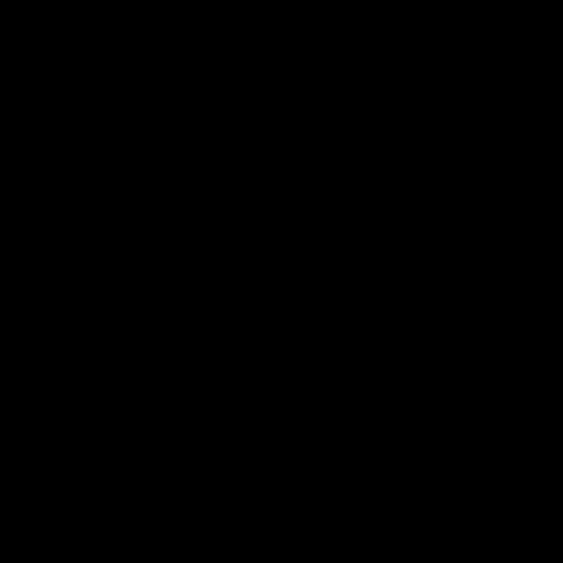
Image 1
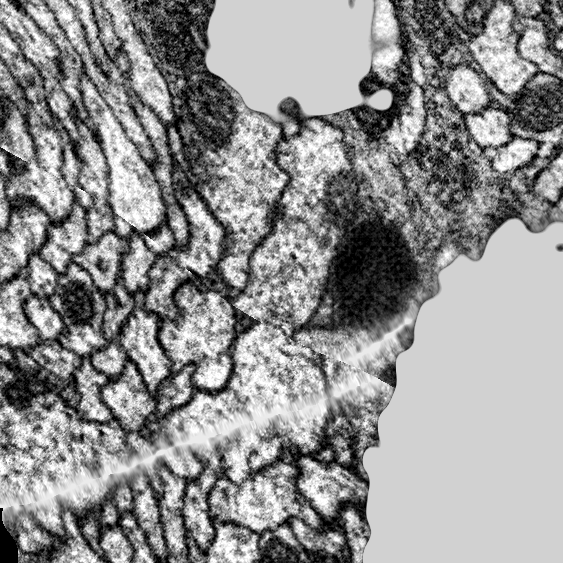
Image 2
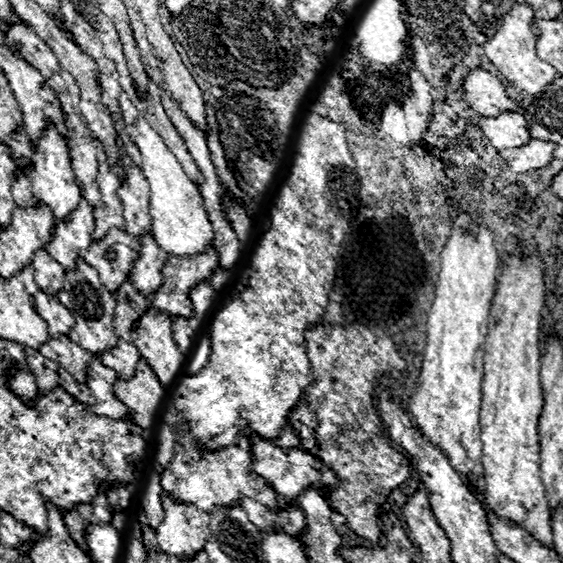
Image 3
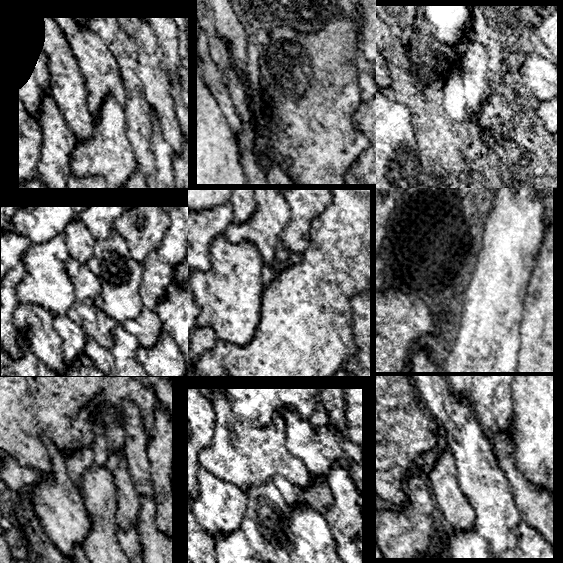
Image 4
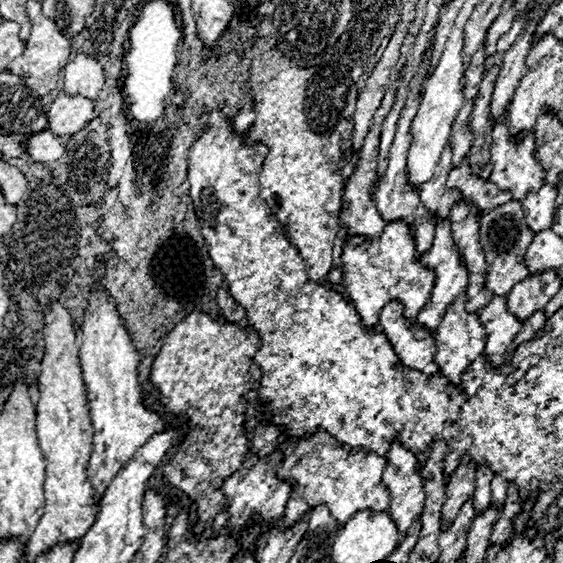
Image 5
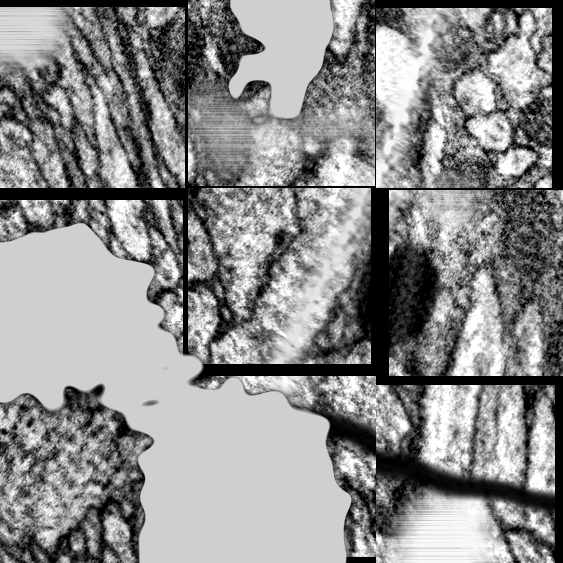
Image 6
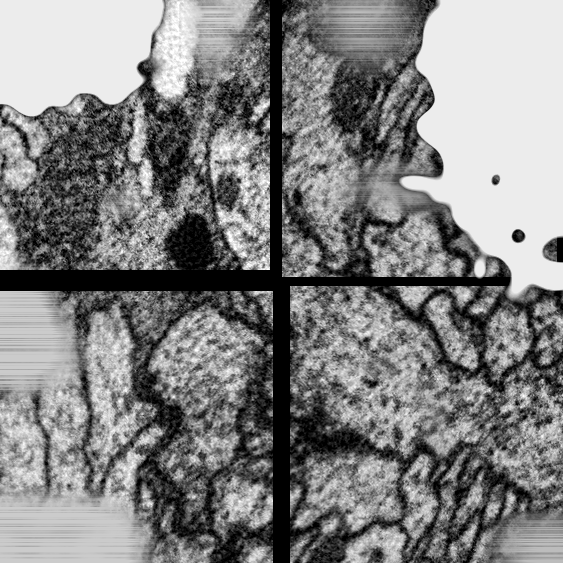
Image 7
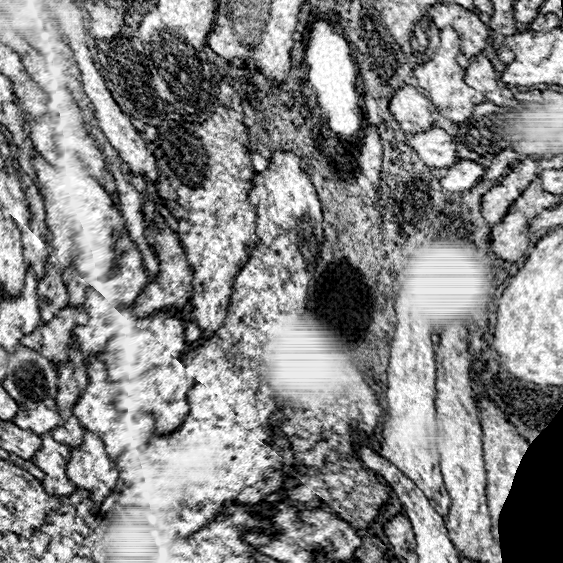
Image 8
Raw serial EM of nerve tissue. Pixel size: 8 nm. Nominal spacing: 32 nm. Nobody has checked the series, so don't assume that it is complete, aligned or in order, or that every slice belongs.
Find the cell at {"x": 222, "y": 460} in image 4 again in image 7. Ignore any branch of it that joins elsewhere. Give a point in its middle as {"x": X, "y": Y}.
{"x": 364, "y": 489}

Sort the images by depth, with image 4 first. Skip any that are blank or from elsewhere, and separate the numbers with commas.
4, 3, 2, 8, 6, 5, 7

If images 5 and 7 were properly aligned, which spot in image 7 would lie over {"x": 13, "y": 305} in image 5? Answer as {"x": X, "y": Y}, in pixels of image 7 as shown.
{"x": 23, "y": 263}

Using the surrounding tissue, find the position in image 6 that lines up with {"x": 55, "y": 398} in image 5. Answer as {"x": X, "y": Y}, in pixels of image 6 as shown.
{"x": 507, "y": 429}

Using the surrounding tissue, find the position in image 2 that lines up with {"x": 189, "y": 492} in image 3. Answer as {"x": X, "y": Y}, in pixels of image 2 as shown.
{"x": 237, "y": 508}

